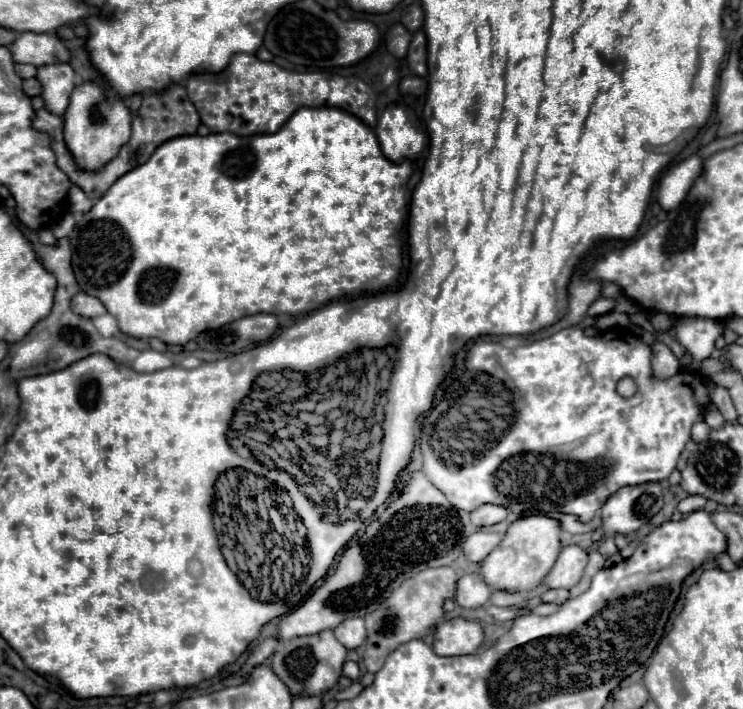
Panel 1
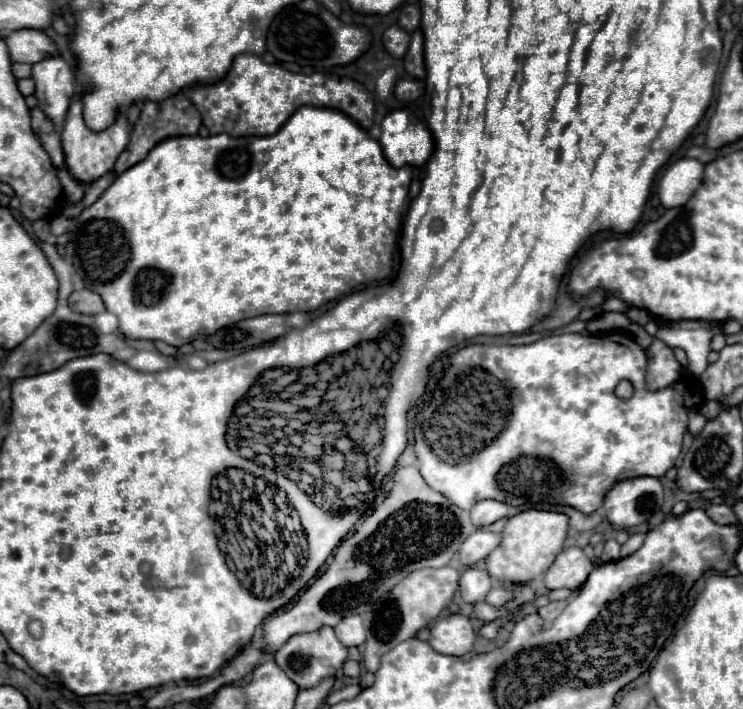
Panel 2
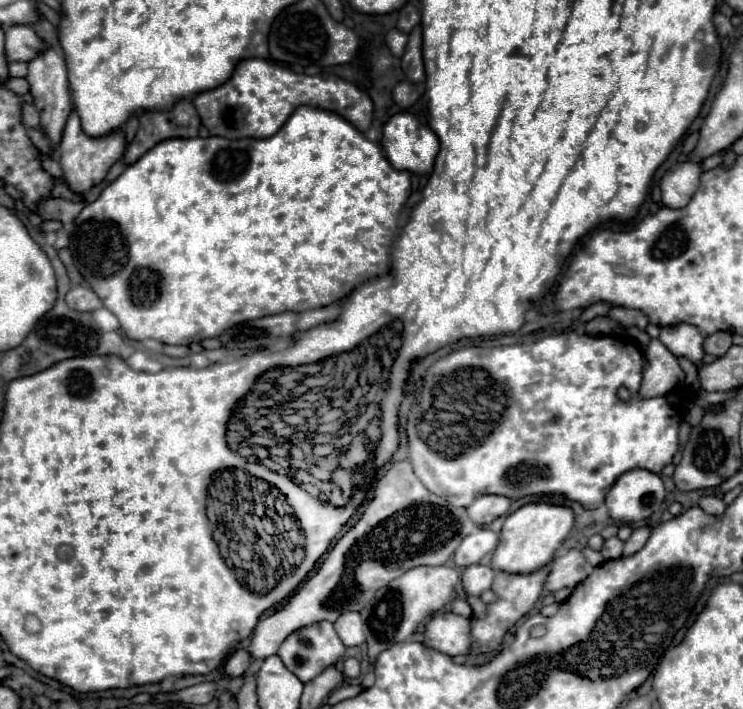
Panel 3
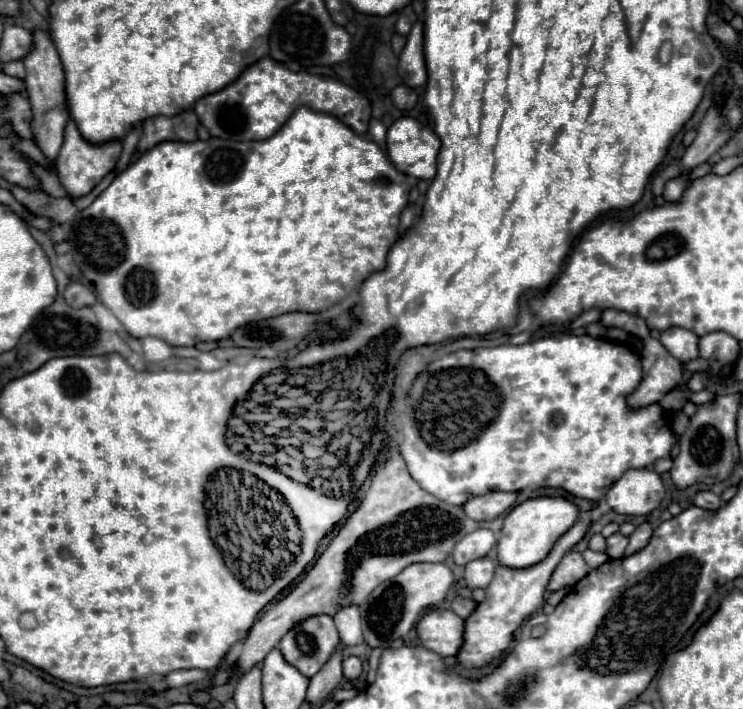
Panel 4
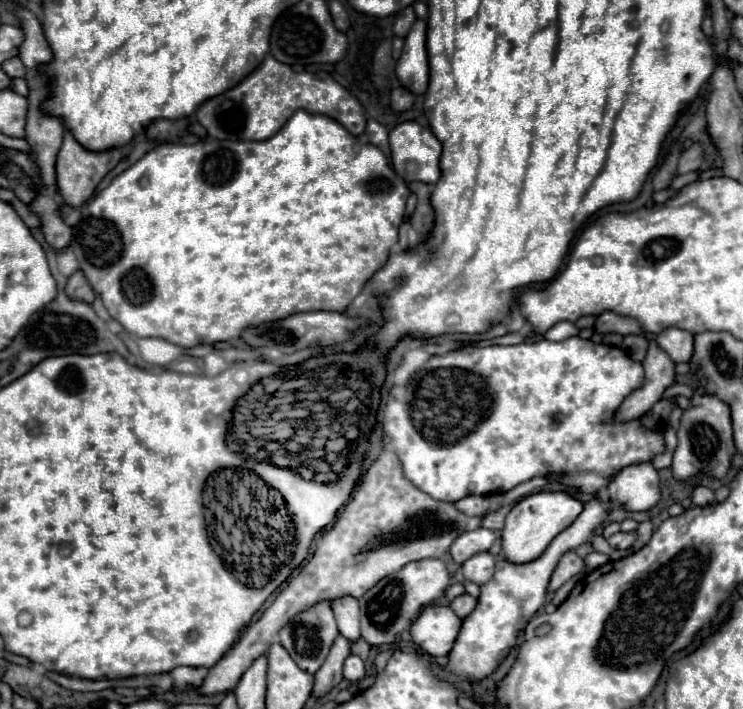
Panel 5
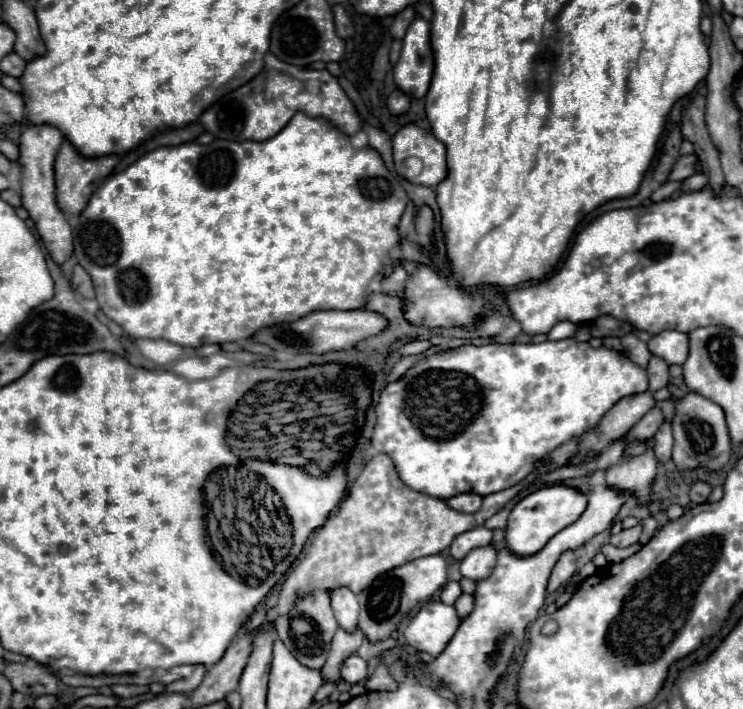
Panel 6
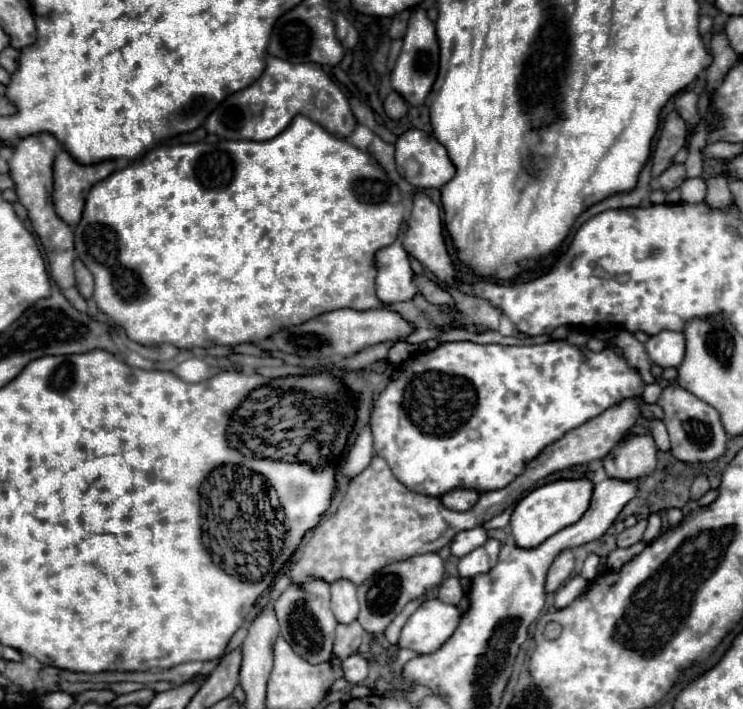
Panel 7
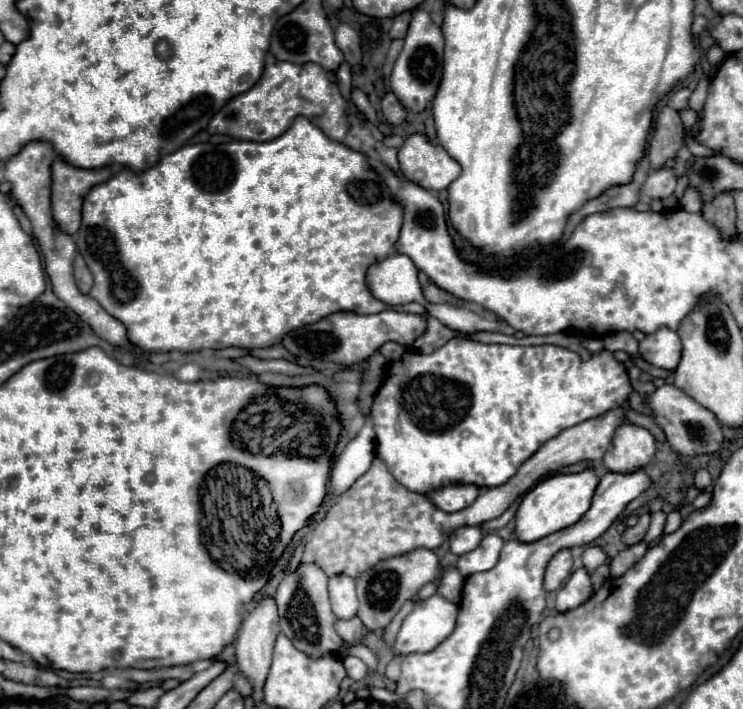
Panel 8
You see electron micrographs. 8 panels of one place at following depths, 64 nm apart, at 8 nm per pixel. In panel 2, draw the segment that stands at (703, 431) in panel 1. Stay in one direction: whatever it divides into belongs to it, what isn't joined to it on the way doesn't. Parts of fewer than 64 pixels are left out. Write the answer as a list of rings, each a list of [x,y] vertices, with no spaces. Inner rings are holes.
[[[694,411],[689,418],[688,430],[692,435],[697,436],[703,430],[705,424],[706,418],[699,411]]]

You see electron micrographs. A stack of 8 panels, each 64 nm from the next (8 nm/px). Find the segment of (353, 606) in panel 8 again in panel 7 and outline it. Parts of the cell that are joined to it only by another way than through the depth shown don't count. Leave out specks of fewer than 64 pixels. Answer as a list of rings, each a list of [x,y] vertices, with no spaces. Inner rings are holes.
[[[336,580],[330,584],[332,590],[332,612],[338,622],[350,624],[358,616],[356,586],[350,580]]]

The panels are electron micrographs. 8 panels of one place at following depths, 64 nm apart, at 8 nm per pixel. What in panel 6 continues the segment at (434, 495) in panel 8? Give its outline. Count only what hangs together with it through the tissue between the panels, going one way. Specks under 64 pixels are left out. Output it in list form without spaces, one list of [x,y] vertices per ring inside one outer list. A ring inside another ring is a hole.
[[[464,492],[464,494],[448,498],[446,504],[458,512],[476,512],[482,504],[482,496],[478,496],[474,492]]]

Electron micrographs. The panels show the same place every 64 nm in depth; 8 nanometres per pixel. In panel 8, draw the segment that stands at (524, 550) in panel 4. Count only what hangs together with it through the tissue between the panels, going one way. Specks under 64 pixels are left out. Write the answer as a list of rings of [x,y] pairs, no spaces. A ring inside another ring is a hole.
[[[586,468],[582,472],[576,474],[556,474],[550,476],[542,482],[538,482],[520,502],[518,512],[516,512],[516,536],[522,542],[534,542],[540,540],[556,530],[568,528],[572,524],[576,524],[584,512],[590,508],[592,496],[596,492],[596,484],[600,482],[600,474],[598,470]]]

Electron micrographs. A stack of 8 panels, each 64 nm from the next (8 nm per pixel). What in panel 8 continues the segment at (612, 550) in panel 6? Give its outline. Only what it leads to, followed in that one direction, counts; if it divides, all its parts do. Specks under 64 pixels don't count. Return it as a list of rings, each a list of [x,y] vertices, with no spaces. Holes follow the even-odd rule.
[[[640,542],[640,544],[634,544],[630,546],[628,550],[620,552],[616,558],[612,558],[610,562],[610,572],[612,576],[624,576],[624,572],[628,572],[634,564],[640,562],[640,558],[644,556],[644,552],[648,550],[648,544],[646,542]]]

